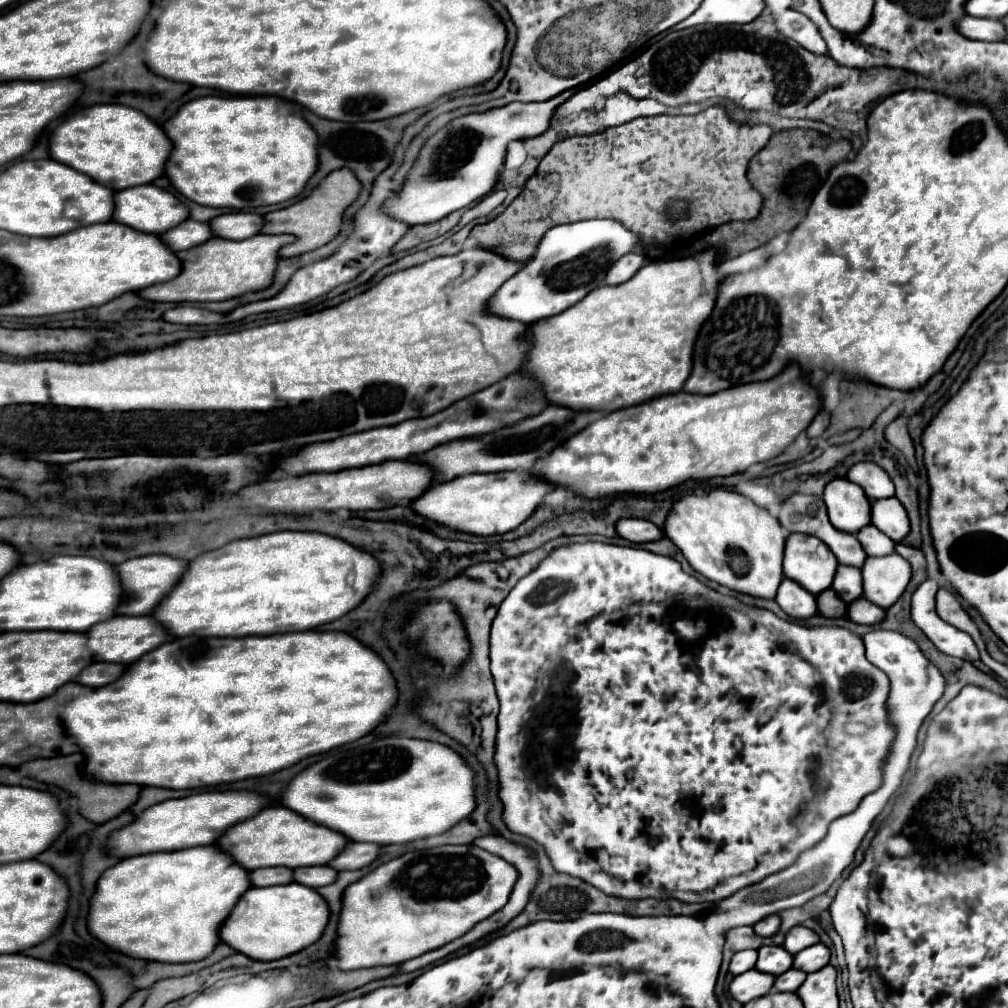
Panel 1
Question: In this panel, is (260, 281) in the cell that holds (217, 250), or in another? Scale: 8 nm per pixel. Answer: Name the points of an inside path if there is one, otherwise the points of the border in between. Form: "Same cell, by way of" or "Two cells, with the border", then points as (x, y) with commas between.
Same cell, by way of (239, 254)

